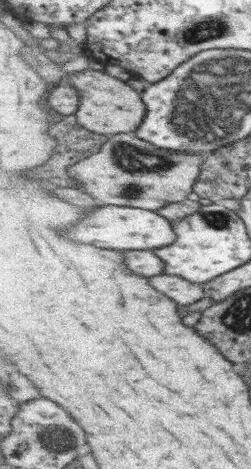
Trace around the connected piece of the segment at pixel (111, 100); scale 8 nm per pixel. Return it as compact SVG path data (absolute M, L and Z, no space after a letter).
M88 67L73 73L69 84L78 90L80 105L77 111L77 120L94 133L113 136L119 133L137 131L147 114L147 105L143 94L131 86L127 81L121 81L102 69Z

